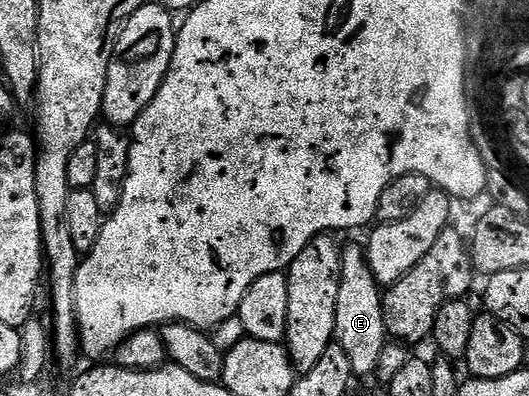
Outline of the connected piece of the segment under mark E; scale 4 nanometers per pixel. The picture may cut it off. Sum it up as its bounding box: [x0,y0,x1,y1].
[334,245,388,379]

